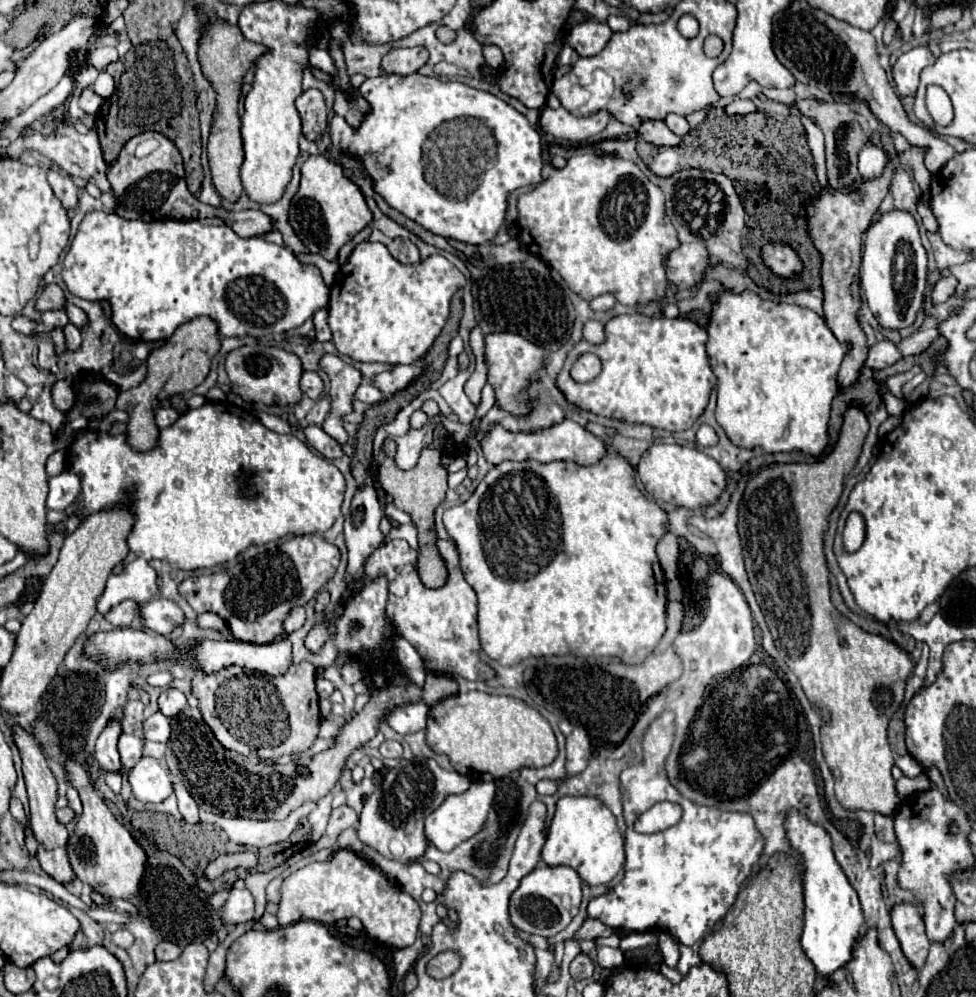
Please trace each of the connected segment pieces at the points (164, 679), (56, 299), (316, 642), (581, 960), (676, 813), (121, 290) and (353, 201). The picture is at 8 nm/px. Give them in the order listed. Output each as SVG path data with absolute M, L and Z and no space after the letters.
M167 670L151 674L147 678L147 684L155 687L167 686L171 683L171 681L172 681L172 676Z
M48 284L36 300L36 310L40 310L40 312L60 310L60 308L64 308L64 302L66 302L66 298L64 298L62 288L58 284Z
M318 624L318 626L314 626L314 628L310 630L310 634L308 634L308 638L306 638L306 648L308 648L310 652L318 652L320 646L326 642L326 638L328 638L328 632L326 632L324 624Z
M578 954L572 964L570 964L570 976L574 980L586 980L592 976L592 960L588 958L588 954Z
M658 802L638 818L638 830L640 832L660 832L660 830L666 830L666 828L678 824L680 818L682 818L680 804Z
M92 212L84 218L84 222L80 224L80 230L70 246L70 252L64 258L64 282L68 286L68 290L84 300L108 300L112 304L112 322L116 324L116 328L132 340L144 340L144 342L158 342L158 340L168 340L178 326L200 318L200 316L210 316L216 326L218 326L218 334L220 336L236 336L236 338L244 338L244 336L252 336L252 338L264 338L268 334L282 334L288 332L292 328L302 326L308 318L314 316L314 312L322 306L328 304L330 298L330 290L322 280L322 274L318 272L316 266L308 266L302 264L286 246L278 246L272 242L266 242L260 236L252 236L252 238L242 238L238 236L230 226L225 223L220 225L207 225L203 220L156 220L156 222L142 222L142 220L124 220L118 214L106 214L106 212Z
M318 154L310 156L302 166L300 188L290 202L288 222L310 254L336 260L338 250L372 222L372 212L358 186L342 174L342 168L332 164L324 154Z

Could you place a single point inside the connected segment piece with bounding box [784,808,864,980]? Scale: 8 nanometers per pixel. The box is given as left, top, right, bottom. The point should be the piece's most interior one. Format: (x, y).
(833, 921)

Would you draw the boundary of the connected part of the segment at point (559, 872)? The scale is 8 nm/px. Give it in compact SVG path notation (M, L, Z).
M538 864L528 876L522 878L520 886L510 898L510 918L512 924L528 934L538 934L552 938L562 932L570 920L578 914L582 900L582 878L570 866L546 866Z

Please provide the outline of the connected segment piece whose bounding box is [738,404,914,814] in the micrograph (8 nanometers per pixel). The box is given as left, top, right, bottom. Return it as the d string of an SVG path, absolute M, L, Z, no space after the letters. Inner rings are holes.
M850 404L844 412L842 430L836 446L830 454L816 462L800 464L770 464L758 470L744 488L738 508L738 534L742 536L742 554L746 556L746 572L754 588L756 600L766 616L770 634L774 636L776 648L788 668L798 676L810 704L818 714L830 712L830 718L822 724L822 750L826 764L830 766L836 780L836 798L848 810L874 810L882 814L894 814L900 798L894 790L894 778L890 768L894 756L888 744L888 722L898 710L906 676L912 672L914 662L908 652L896 642L876 634L864 632L846 616L842 616L830 604L828 566L824 556L824 536L828 532L828 520L832 510L838 506L842 496L844 476L858 462L864 438L868 434L868 414L862 406Z

